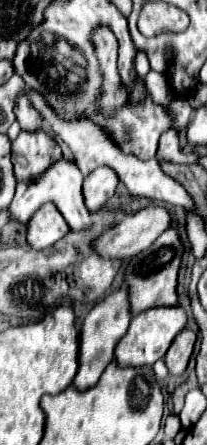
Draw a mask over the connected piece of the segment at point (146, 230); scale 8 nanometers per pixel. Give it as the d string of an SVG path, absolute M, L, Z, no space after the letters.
M149 205L135 215L125 217L111 229L105 229L91 245L101 257L127 259L145 251L171 223L165 207Z

